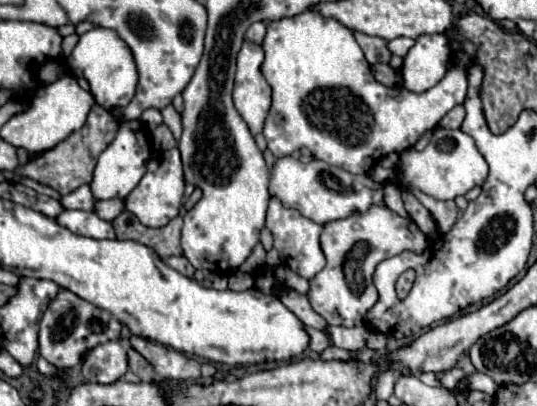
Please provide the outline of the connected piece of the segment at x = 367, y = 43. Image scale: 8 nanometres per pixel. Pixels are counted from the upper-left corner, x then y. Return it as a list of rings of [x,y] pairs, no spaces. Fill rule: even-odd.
[[[353,32],[355,40],[359,42],[367,62],[371,66],[375,66],[375,62],[389,62],[391,60],[391,52],[387,48],[387,42],[383,38],[375,38],[375,36],[367,36],[363,32]]]

